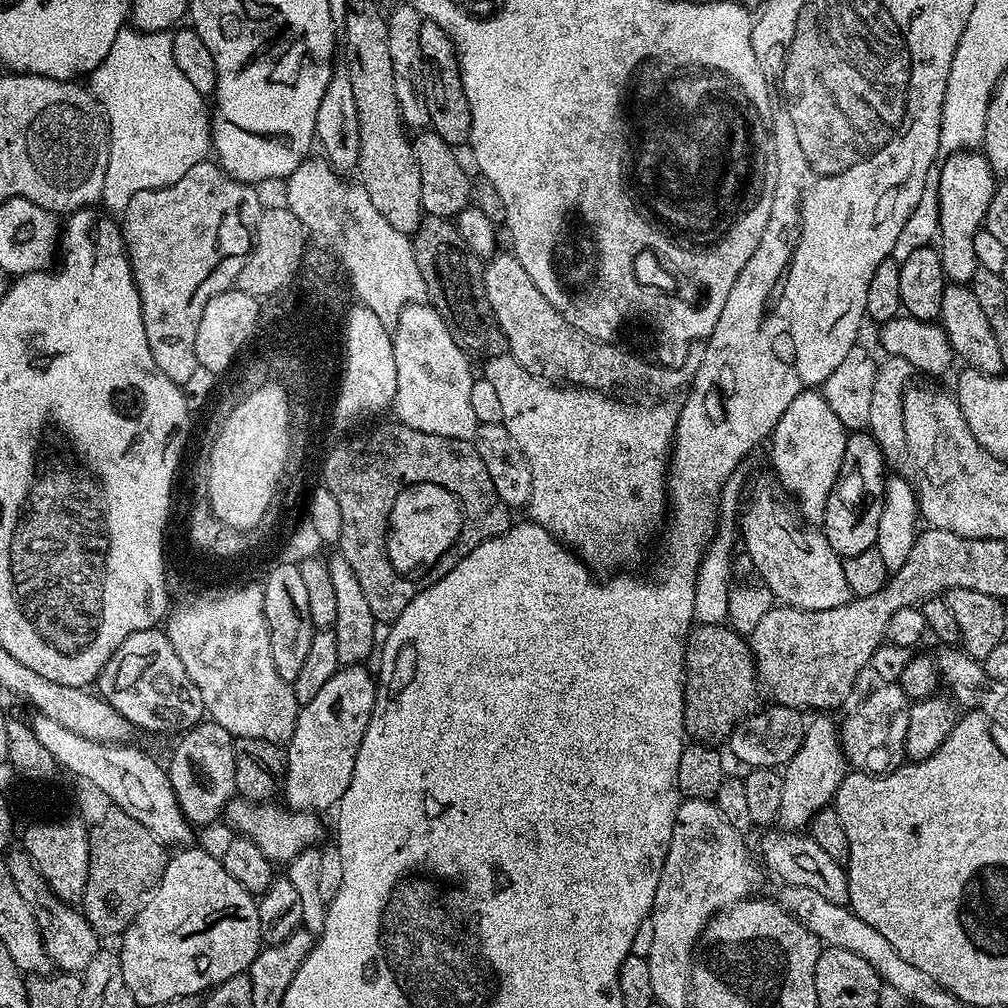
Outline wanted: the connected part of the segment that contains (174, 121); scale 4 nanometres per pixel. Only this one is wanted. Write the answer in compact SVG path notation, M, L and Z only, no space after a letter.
M131 26L121 28L110 46L110 54L90 74L90 91L108 118L108 165L102 204L109 213L123 213L124 207L138 190L165 188L193 166L209 159L212 147L210 108L206 98L178 70L168 32L141 32Z

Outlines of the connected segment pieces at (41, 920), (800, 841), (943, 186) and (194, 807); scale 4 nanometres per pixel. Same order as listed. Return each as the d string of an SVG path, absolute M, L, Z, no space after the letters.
M20 846L9 849L4 859L18 894L22 894L22 898L32 907L48 959L61 973L83 974L86 966L90 966L90 958L94 958L94 954L101 951L101 937L96 935L79 907L65 903L51 891L48 883L40 876L40 871Z
M768 830L765 832L768 833L760 840L760 856L764 859L765 866L778 879L785 880L783 883L793 888L813 888L818 890L818 894L822 894L822 898L826 898L826 902L847 905L848 874L845 865L841 861L830 858L830 854L826 854L826 850L822 850L822 846L818 846L818 842L814 842L811 835L801 834L800 832L785 832L783 830Z
M980 150L953 152L943 163L938 168L938 202L940 223L943 225L938 233L938 251L945 273L950 274L953 281L968 282L978 267L974 254L974 238L978 226L983 225L988 213L992 196L996 192L998 177Z
M211 718L201 720L177 739L180 741L172 752L172 761L167 761L166 767L178 806L193 826L212 823L237 795L233 739L225 728L218 726L218 722Z

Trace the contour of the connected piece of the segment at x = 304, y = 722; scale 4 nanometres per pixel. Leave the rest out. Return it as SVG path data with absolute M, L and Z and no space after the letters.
M341 666L296 713L294 734L289 738L284 752L284 782L282 785L283 803L289 809L315 813L318 808L335 809L339 805L342 794L346 794L346 786L350 786L350 778L354 774L354 762L358 758L358 746L362 746L362 734L366 734L366 726L370 722L370 714L374 710L376 697L376 677L364 666Z

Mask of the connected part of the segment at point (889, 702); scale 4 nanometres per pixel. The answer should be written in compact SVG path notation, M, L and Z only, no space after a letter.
M884 682L876 688L839 725L840 746L844 750L845 761L857 772L867 772L869 776L884 776L905 763L906 726L910 701L900 689L899 683Z

